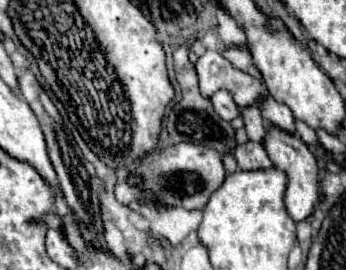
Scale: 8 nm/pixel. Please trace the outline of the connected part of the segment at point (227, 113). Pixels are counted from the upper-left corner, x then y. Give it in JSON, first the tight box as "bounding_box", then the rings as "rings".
{"bounding_box":[211,90,239,122],"rings":[[[219,90],[215,92],[211,98],[211,104],[213,104],[213,110],[227,122],[231,122],[233,118],[239,116],[239,106],[233,102],[233,96],[227,92],[227,90]]]}

